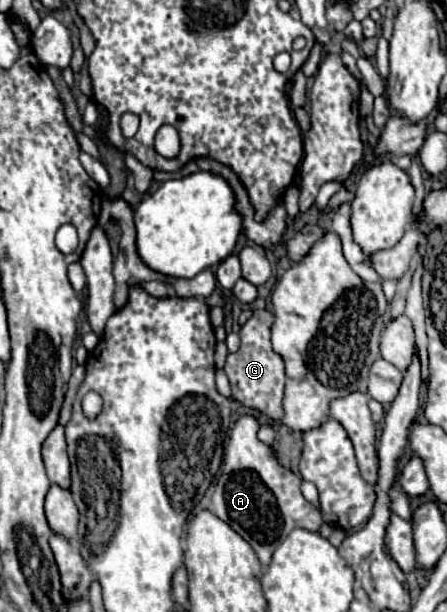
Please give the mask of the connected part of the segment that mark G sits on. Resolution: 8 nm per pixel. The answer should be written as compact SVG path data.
M256 309L254 315L240 329L240 347L236 353L228 353L224 371L232 385L232 397L246 405L248 409L256 409L266 417L282 419L282 397L284 397L284 361L270 347L270 327L274 323L274 315L266 309Z

